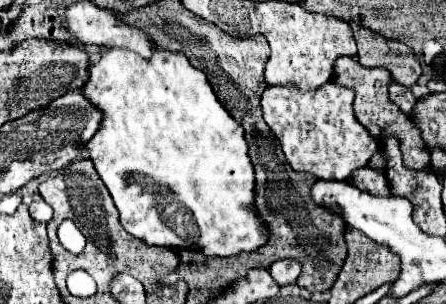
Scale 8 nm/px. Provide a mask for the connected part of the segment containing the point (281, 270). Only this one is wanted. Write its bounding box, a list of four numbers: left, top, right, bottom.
[269,259,301,285]

